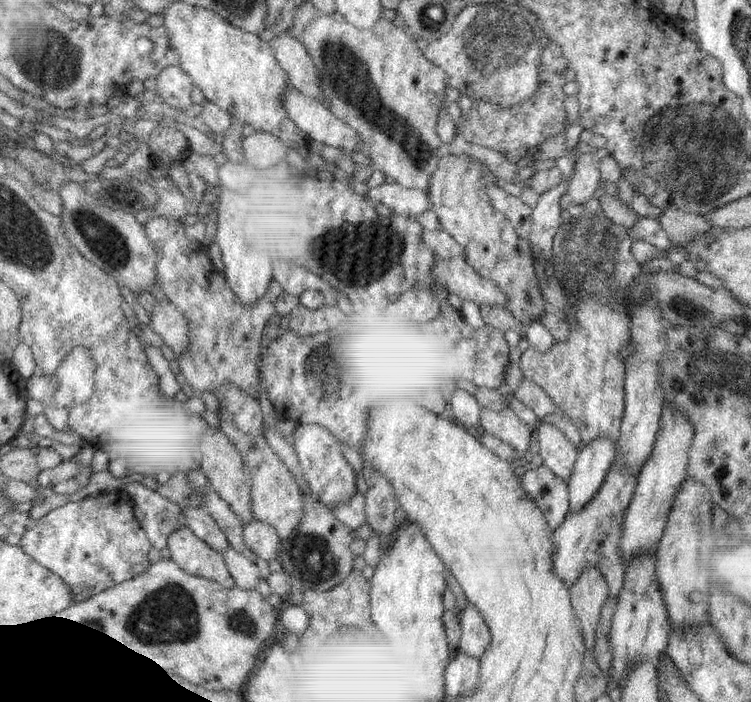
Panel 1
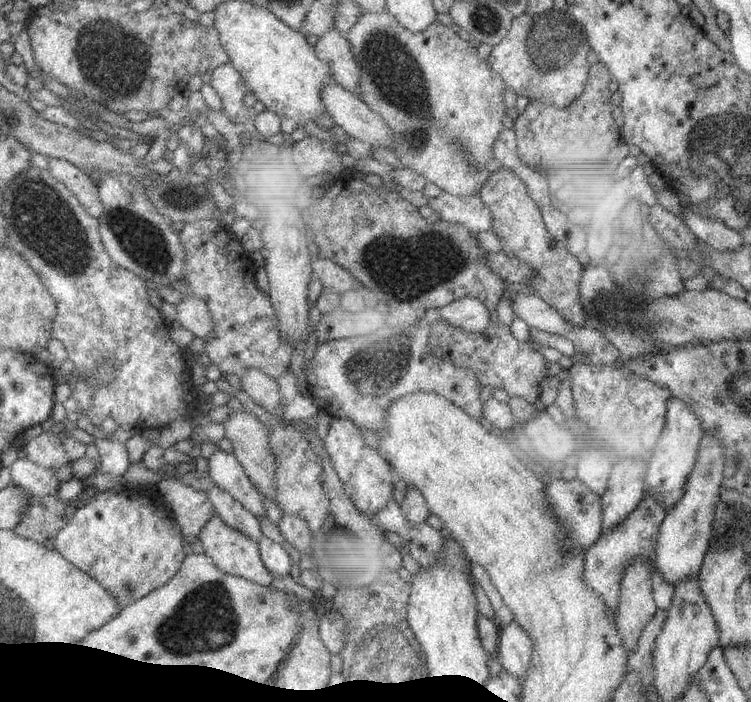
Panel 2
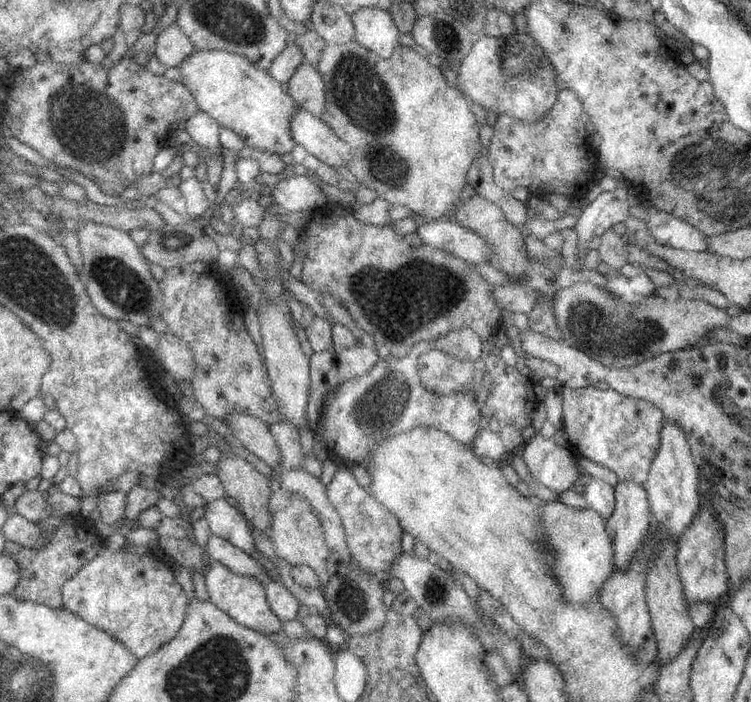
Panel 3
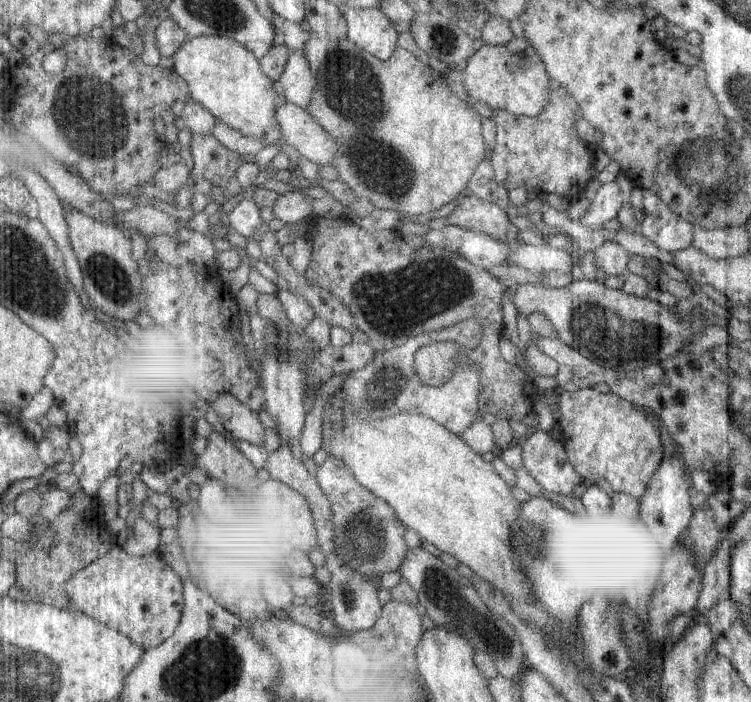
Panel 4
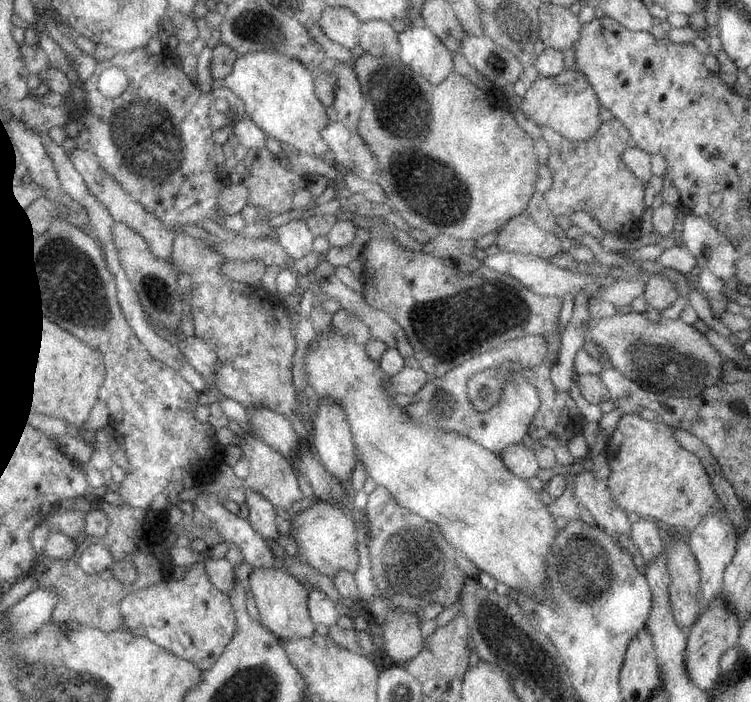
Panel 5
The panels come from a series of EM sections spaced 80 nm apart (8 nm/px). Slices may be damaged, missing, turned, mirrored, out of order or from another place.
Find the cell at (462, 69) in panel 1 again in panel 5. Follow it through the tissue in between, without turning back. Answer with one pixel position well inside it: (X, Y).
(569, 104)

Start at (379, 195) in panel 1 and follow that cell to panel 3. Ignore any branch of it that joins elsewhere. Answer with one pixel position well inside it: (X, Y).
(451, 238)

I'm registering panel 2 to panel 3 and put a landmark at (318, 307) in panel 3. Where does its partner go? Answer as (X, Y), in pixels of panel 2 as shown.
(329, 273)

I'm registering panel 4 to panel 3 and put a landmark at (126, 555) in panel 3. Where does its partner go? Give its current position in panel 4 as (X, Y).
(127, 552)

